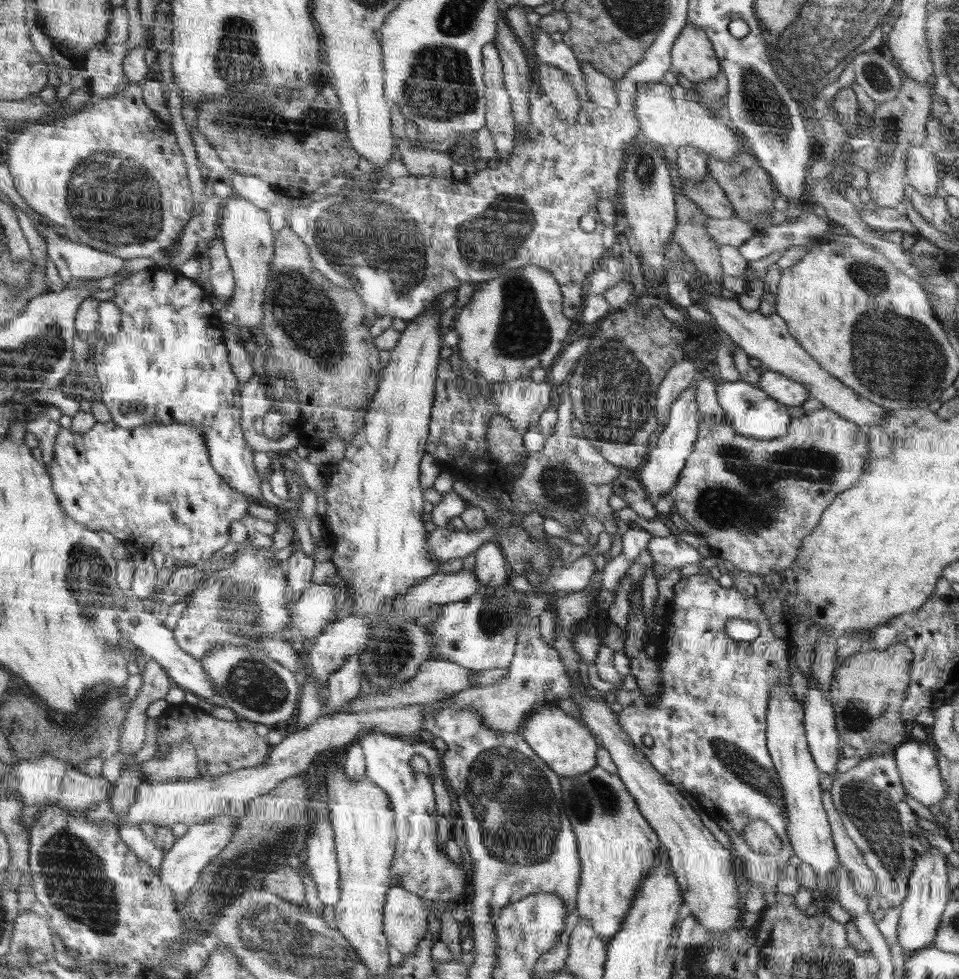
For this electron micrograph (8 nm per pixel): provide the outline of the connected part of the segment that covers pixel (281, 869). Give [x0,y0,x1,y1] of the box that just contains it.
[264,865,305,903]

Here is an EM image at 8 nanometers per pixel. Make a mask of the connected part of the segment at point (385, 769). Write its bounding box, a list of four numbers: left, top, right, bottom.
[357,731,466,914]

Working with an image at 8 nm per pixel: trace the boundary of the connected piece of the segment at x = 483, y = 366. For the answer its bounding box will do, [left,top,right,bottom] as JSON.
[452,264,570,385]

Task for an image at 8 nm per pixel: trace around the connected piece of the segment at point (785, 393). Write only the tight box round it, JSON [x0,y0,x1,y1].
[756,370,810,406]

